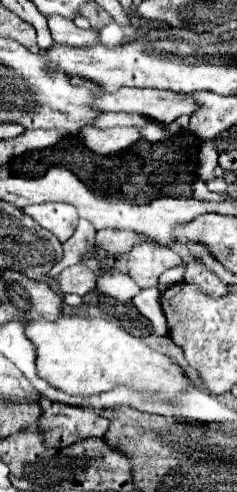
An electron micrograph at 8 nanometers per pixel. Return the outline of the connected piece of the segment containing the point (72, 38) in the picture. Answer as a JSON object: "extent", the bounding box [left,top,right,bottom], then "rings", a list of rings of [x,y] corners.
{"extent":[48,17,98,47],"rings":[[[50,17],[48,27],[54,43],[66,43],[73,47],[87,46],[93,41],[93,34],[98,33],[98,29],[94,28],[79,29],[73,21],[62,19],[62,17],[54,17],[54,19]]]}

